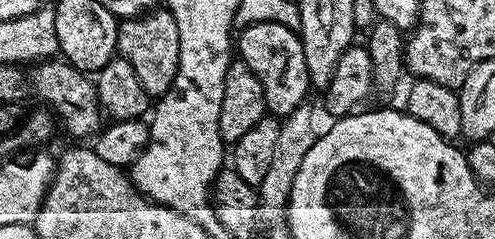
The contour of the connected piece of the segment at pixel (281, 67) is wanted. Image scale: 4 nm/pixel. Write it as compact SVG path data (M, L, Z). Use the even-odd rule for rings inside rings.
M262 21L243 28L238 35L239 62L254 69L254 77L262 81L265 108L273 116L283 117L294 113L309 98L310 84L306 69L306 53L299 34L281 23Z

